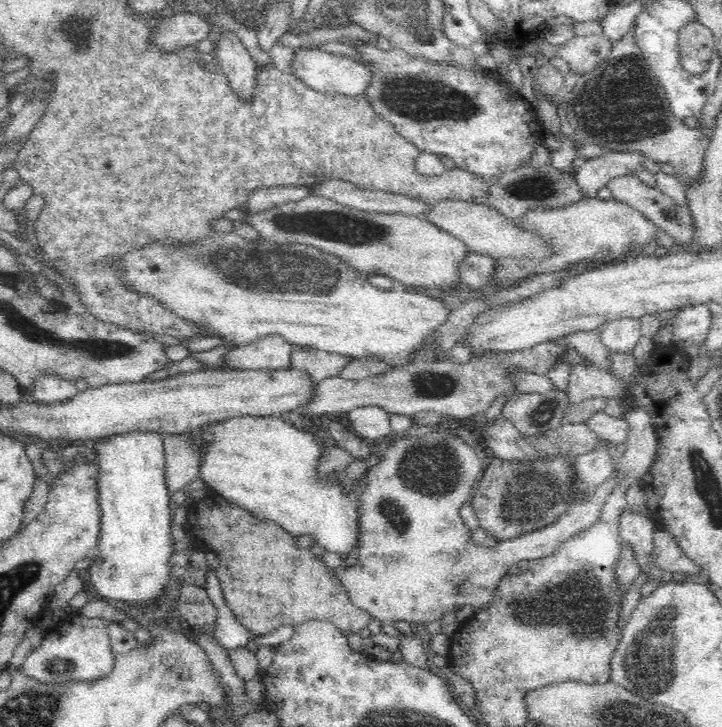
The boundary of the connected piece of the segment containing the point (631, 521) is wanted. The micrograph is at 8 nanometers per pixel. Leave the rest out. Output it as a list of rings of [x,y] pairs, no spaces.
[[[624,510],[619,518],[620,540],[626,542],[638,559],[640,572],[648,577],[648,581],[677,580],[680,577],[674,572],[660,570],[657,566],[651,566],[651,552],[654,550],[653,532],[655,531],[655,521],[645,512],[630,513]]]

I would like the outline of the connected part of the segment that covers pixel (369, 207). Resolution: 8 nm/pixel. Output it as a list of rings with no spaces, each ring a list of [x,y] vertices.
[[[325,180],[310,187],[311,194],[330,198],[337,203],[351,209],[364,212],[377,212],[378,214],[407,214],[426,219],[430,212],[430,205],[408,198],[403,194],[394,194],[382,190],[368,190],[358,188],[350,181]]]

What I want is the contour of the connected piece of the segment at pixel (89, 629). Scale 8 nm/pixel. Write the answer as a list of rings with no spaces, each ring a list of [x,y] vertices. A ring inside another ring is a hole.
[[[81,613],[66,616],[46,632],[43,643],[32,650],[22,666],[22,673],[46,684],[94,682],[108,676],[114,668],[114,652],[109,624],[103,618],[88,618]]]

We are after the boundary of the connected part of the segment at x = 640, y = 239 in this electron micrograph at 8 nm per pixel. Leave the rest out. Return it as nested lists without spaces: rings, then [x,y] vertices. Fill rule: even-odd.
[[[599,197],[594,198],[584,198],[583,200],[580,200],[580,202],[575,202],[574,204],[562,207],[562,208],[554,208],[550,210],[538,210],[537,208],[532,208],[532,210],[528,210],[526,212],[526,216],[522,216],[522,219],[518,220],[520,222],[520,227],[524,227],[524,229],[528,229],[528,231],[534,231],[536,235],[540,235],[546,243],[548,243],[548,247],[552,249],[552,254],[550,256],[546,256],[546,258],[534,258],[532,260],[531,258],[493,258],[494,261],[496,261],[496,272],[494,272],[494,276],[492,276],[492,280],[488,282],[488,288],[482,288],[483,291],[486,290],[487,292],[496,290],[498,288],[507,288],[508,286],[513,286],[526,278],[530,278],[532,275],[537,274],[544,274],[544,273],[550,273],[550,272],[559,272],[560,270],[567,270],[570,268],[570,266],[574,265],[576,262],[580,262],[580,260],[586,260],[586,258],[592,258],[592,256],[596,256],[596,254],[600,254],[600,252],[613,252],[614,254],[618,256],[622,256],[623,254],[626,254],[632,246],[636,246],[638,248],[641,248],[642,252],[650,251],[655,246],[656,238],[659,235],[662,235],[660,230],[656,228],[656,225],[652,224],[648,218],[644,217],[644,214],[640,213],[640,211],[636,210],[635,208],[632,208],[628,203],[618,201],[618,199],[614,197],[608,198],[608,200],[602,200]]]

